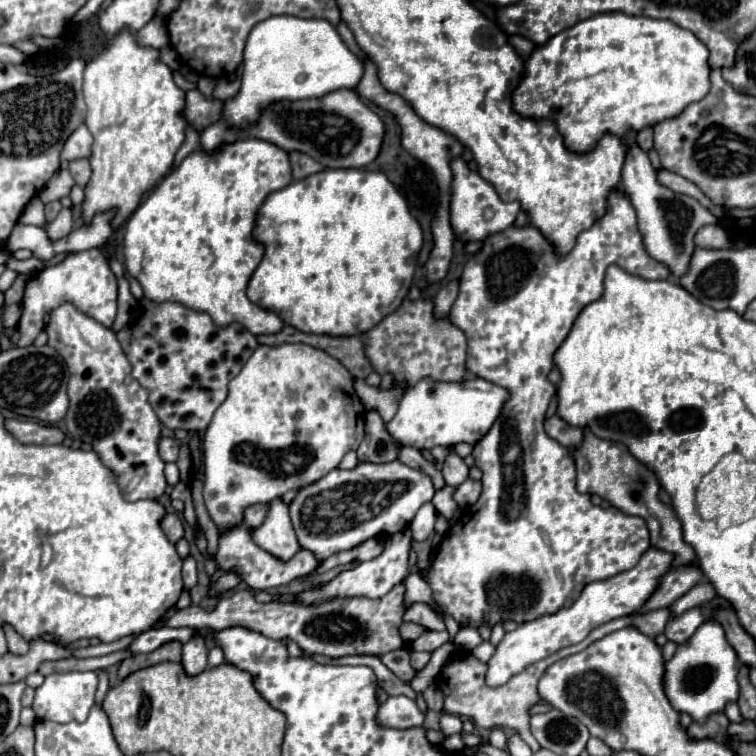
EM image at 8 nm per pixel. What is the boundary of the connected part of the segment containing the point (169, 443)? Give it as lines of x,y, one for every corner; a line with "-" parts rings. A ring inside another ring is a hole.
163,437
159,441
159,455
165,463
169,461
177,461
177,455
179,455
179,441
177,439
169,439
169,437

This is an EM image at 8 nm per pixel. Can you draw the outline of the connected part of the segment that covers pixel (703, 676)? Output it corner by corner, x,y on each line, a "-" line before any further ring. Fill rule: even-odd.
707,617
685,643
677,645
675,655
665,661
665,695
675,711
689,713
693,721
705,723
709,715
723,713
727,703
737,701
737,671
739,659
735,649
725,639
723,627
713,617

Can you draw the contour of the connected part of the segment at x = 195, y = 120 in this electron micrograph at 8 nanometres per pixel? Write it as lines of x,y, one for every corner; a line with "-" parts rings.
197,89
187,91
185,97
185,111
183,117
187,119
187,123
191,123
195,129
203,129
211,123
215,123
221,115
221,101
217,99
205,99

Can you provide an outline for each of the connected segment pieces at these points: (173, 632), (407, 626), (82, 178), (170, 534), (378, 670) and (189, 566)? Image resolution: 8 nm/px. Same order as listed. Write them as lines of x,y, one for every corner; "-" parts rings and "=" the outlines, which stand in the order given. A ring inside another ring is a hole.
159,627
159,629
149,629
145,633
139,633
137,637
133,637
133,643
129,643
127,651
131,651
133,655
137,653
149,653
155,651
157,647
161,647
165,641
181,641
187,643
197,631
183,627
183,629
173,629
173,627
=
403,623
401,625
401,637
403,637
405,645
409,645
413,639
417,639
423,631
427,631
427,629
421,625
415,625
415,623
=
87,159
71,161
71,163
69,163
69,171
71,171
75,183
77,183
81,189
85,189
87,183
89,183
89,177
91,177
91,165
89,165
89,161
87,161
=
167,511
167,513
163,515
163,519
161,519
161,529
165,531
165,535
167,535
167,539
169,539
171,543
177,543
177,541
183,537
183,523
181,523
181,519
179,519
173,511
=
313,657
317,663
341,663
341,665
367,665
373,669
379,685
387,691
387,695
405,695
409,699
417,699
417,693
411,689
409,683
397,679
379,657
343,657
343,659
329,659
329,657
=
191,555
183,559
183,583
187,589
191,589
197,583
197,567
195,567
195,559

